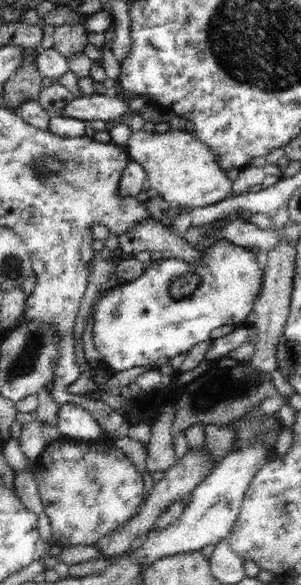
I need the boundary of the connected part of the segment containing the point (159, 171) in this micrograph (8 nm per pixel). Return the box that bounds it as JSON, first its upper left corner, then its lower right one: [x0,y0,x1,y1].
[125,129,233,208]

